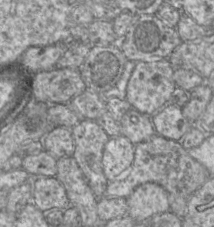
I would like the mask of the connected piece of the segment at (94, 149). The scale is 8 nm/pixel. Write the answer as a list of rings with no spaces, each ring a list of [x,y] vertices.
[[[81,119],[71,131],[75,143],[74,159],[95,196],[98,199],[105,197],[109,181],[104,174],[102,157],[110,137],[95,120],[89,119]]]

